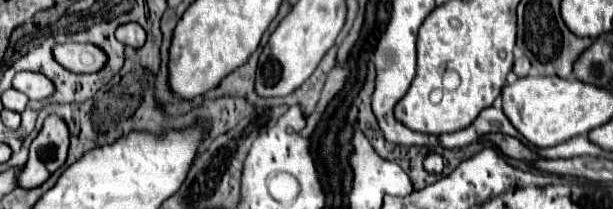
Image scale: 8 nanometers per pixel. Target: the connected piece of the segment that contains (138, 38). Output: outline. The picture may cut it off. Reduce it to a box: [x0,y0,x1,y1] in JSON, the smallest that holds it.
[114,22,146,48]

